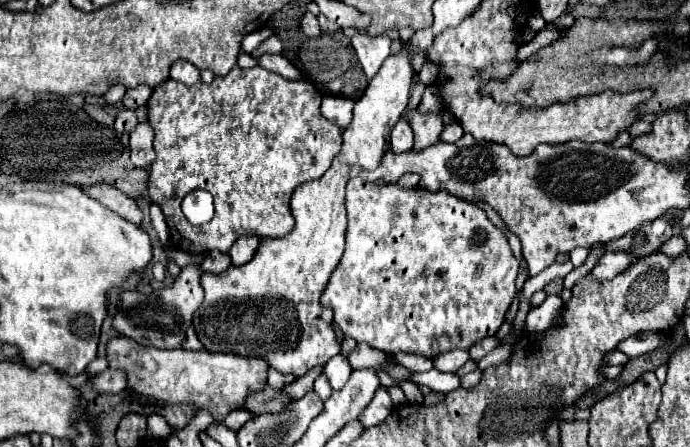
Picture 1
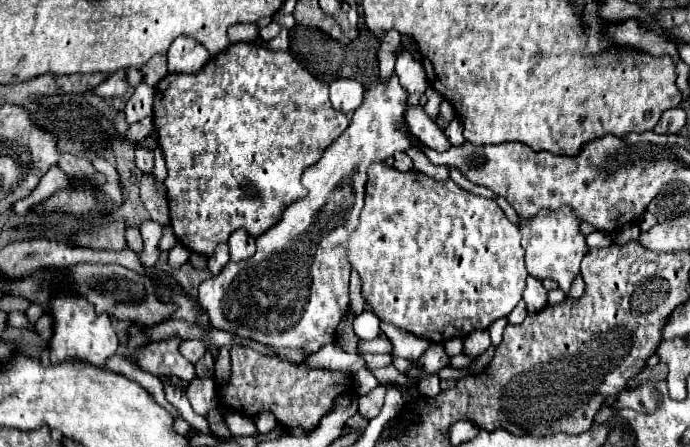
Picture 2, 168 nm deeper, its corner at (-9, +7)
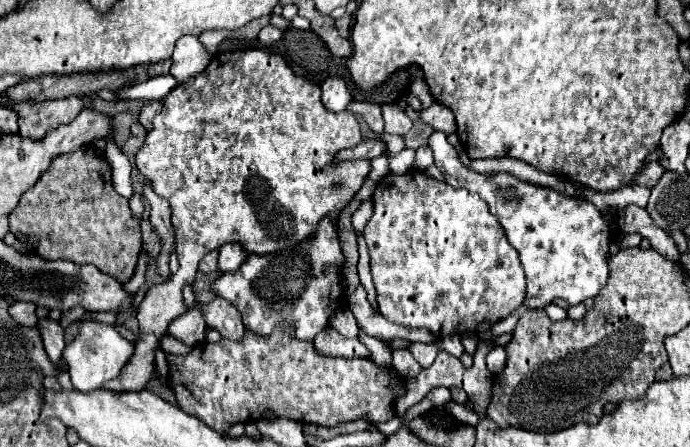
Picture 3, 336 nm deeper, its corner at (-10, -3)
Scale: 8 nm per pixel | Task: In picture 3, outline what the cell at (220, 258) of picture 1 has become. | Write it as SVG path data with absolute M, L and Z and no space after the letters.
M212 250L212 252L208 252L208 254L202 258L202 262L200 262L200 270L202 270L202 272L214 272L214 270L218 270L218 266L216 266L218 256L216 256L216 254L218 254L218 252Z

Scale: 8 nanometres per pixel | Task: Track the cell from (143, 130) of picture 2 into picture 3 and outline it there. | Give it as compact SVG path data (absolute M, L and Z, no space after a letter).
M148 102L142 110L140 110L140 118L144 118L144 128L150 132L150 126L152 126L152 120L154 116L160 112L162 108L162 102Z

